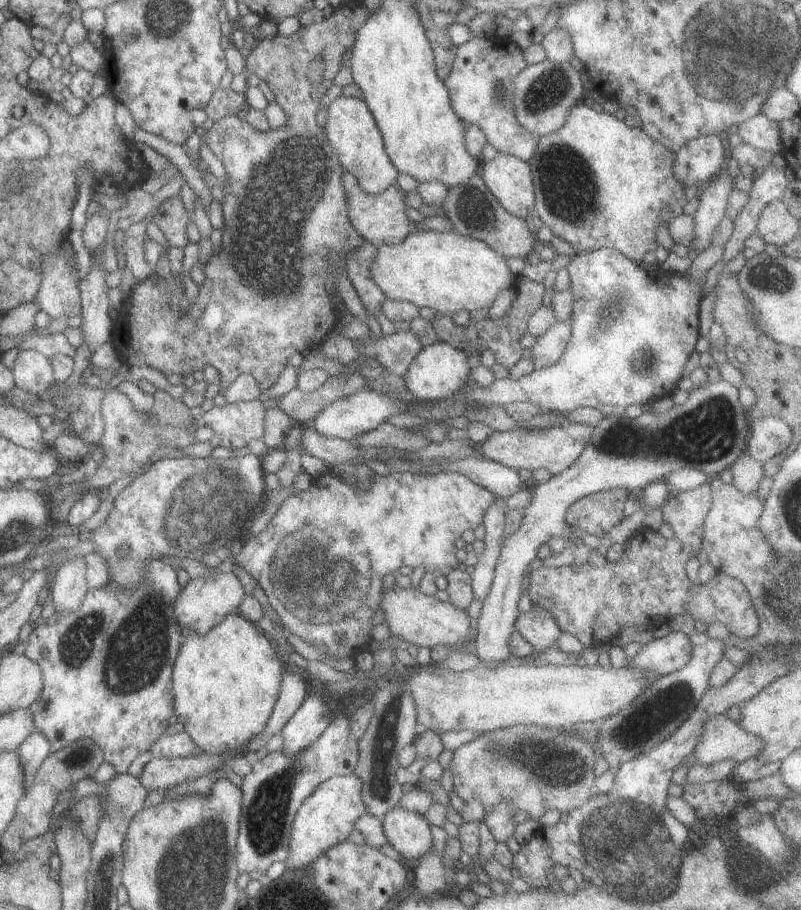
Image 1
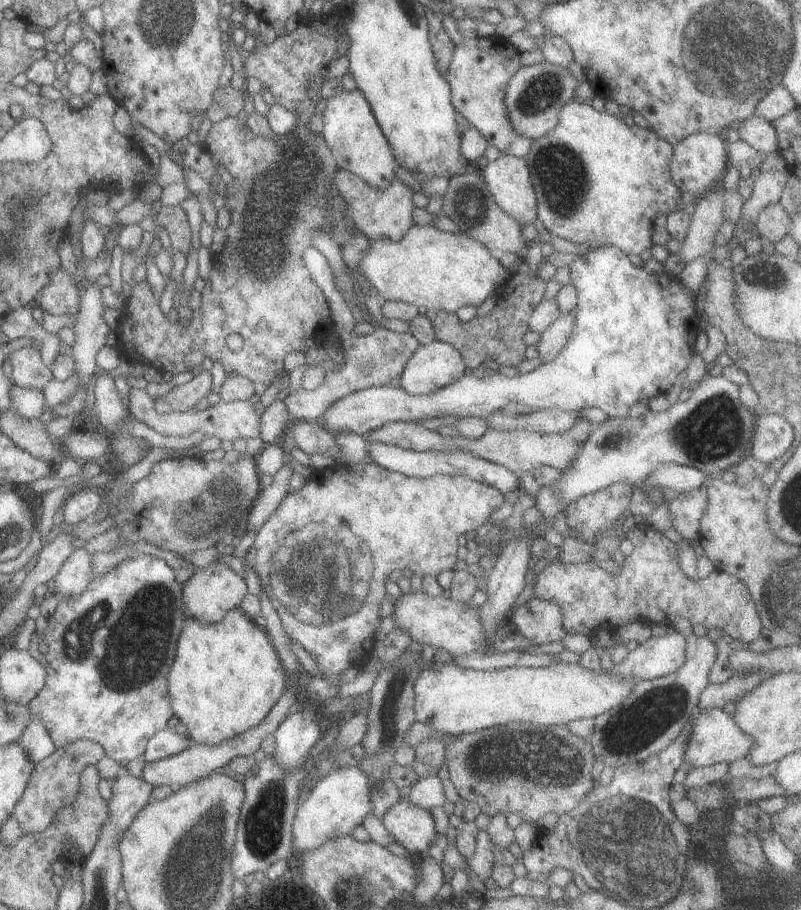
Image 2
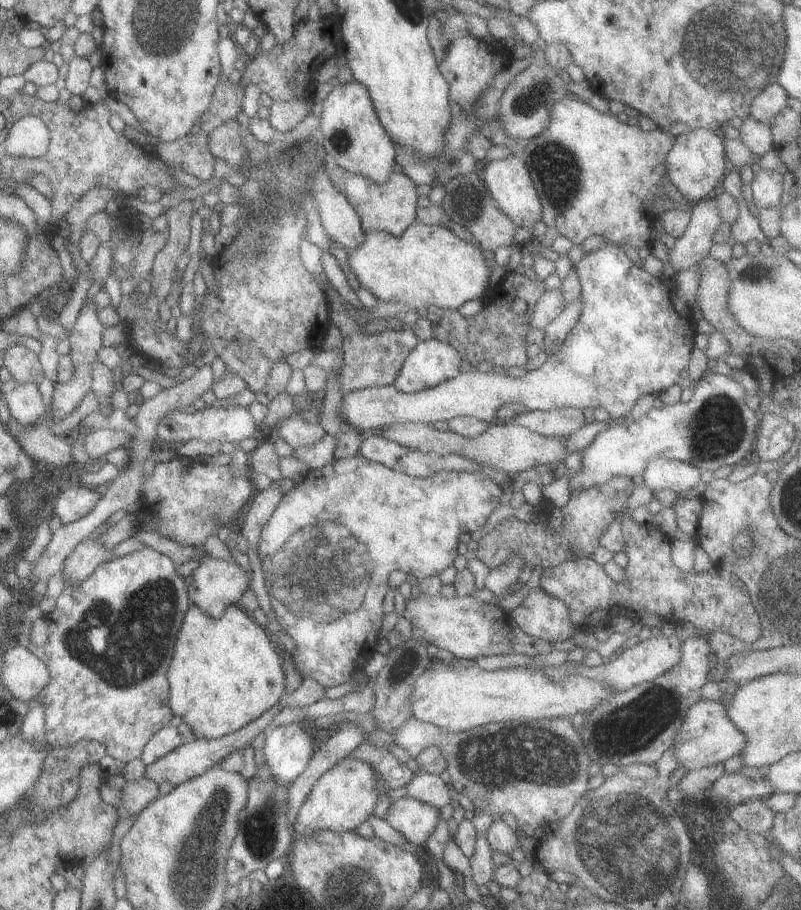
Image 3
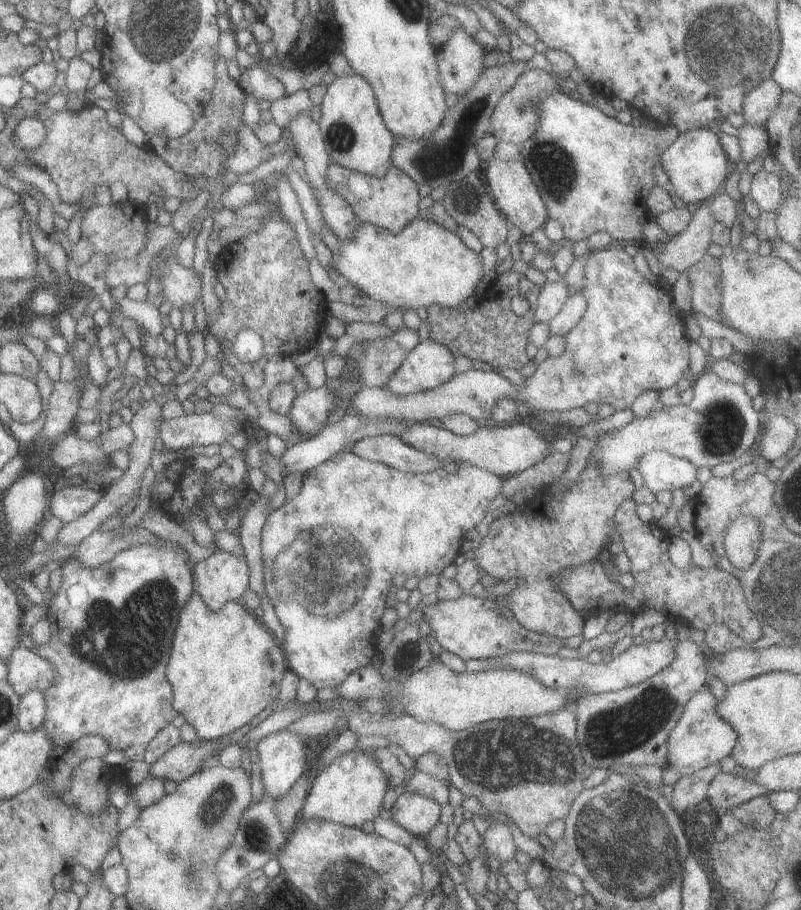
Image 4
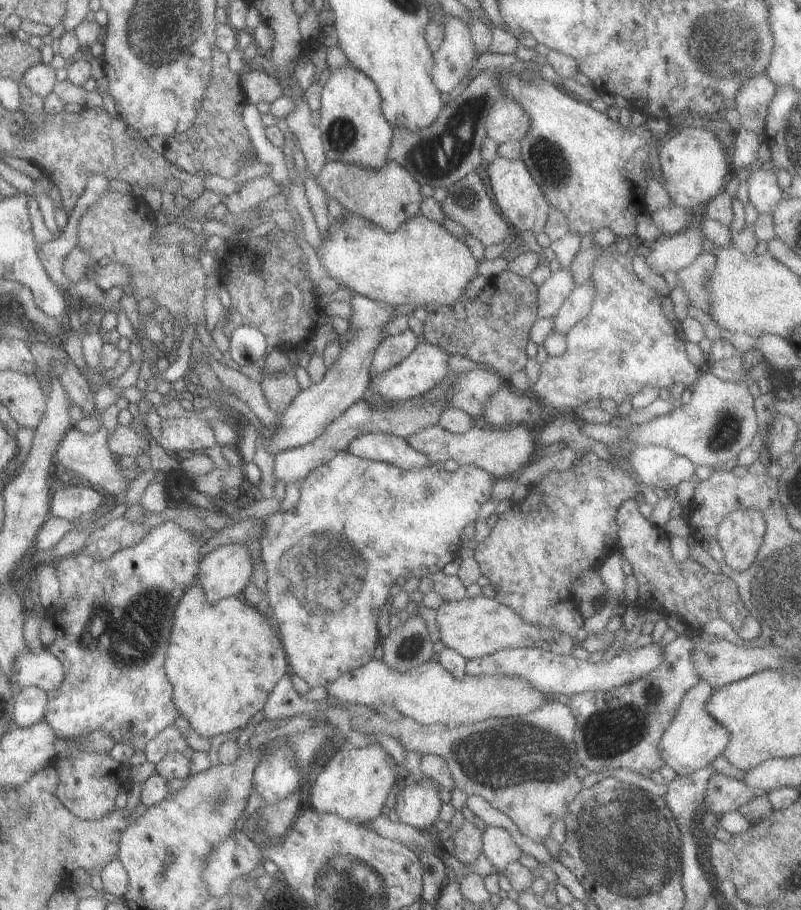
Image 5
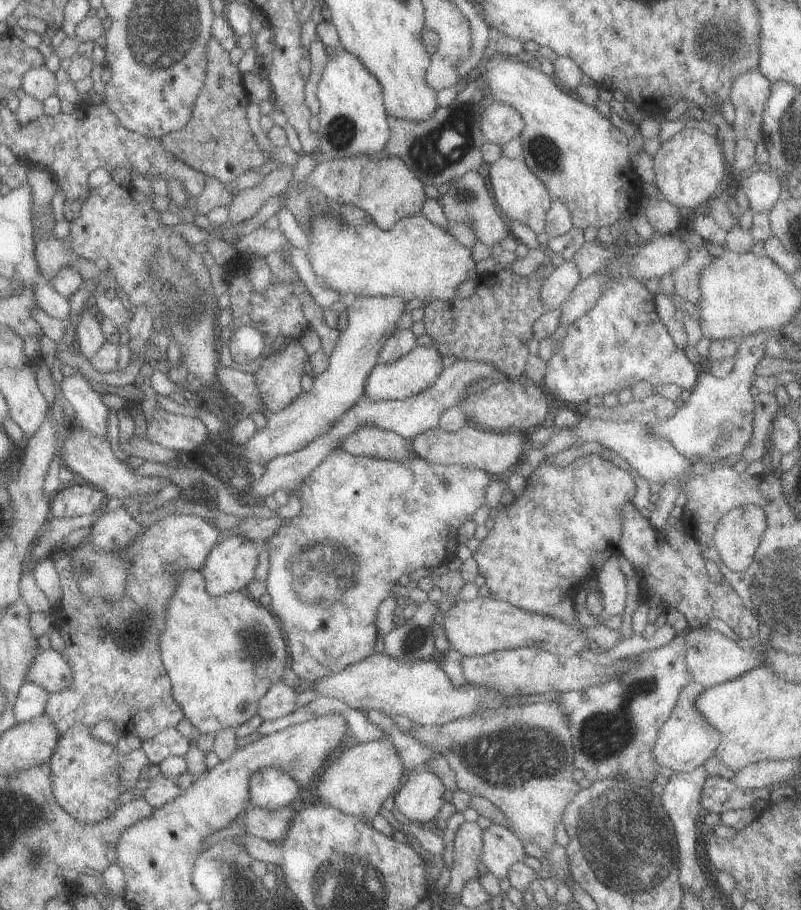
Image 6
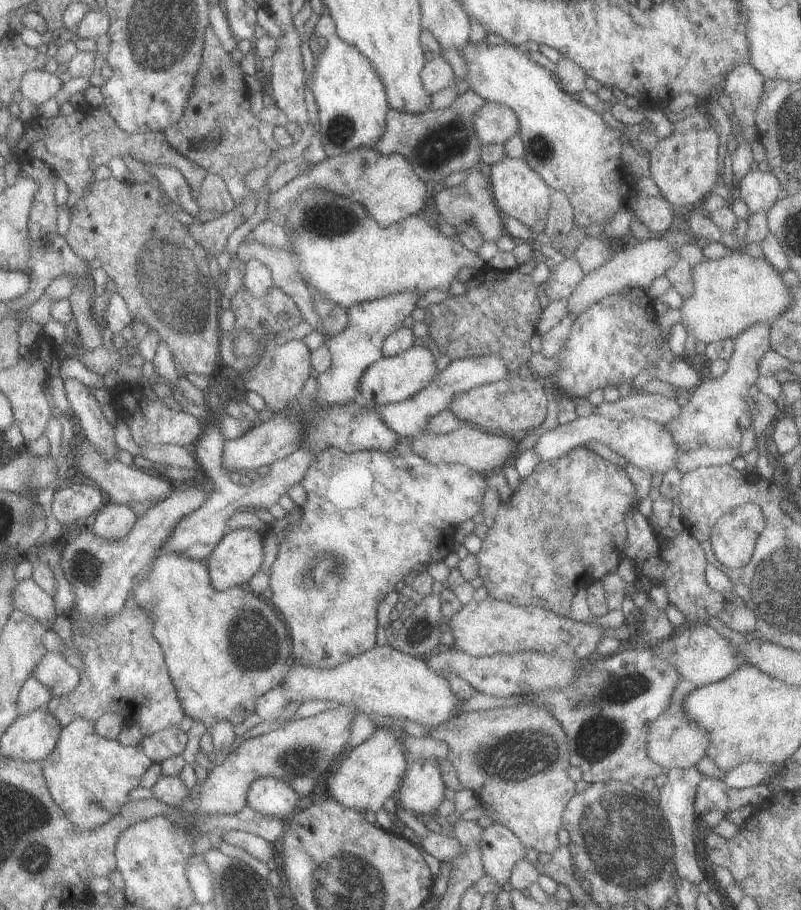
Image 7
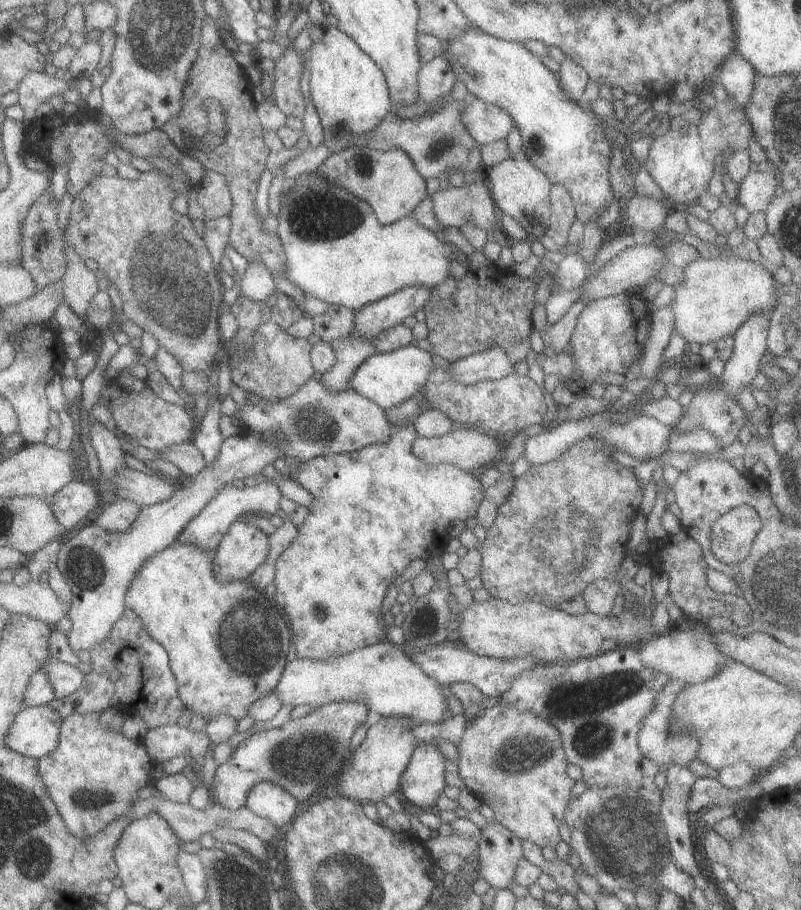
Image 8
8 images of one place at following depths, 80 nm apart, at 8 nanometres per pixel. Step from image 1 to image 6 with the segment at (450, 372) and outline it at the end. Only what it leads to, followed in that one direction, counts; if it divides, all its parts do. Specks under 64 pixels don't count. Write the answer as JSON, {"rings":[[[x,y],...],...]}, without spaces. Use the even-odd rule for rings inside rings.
{"rings":[[[415,346],[392,363],[374,364],[364,384],[364,394],[372,401],[404,399],[426,389],[443,370],[442,356],[433,347]]]}

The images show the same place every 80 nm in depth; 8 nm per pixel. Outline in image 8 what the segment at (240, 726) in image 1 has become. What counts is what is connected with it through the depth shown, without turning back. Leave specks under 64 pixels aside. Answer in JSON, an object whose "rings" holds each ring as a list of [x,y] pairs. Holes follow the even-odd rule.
{"rings":[[[176,540],[173,541],[163,550],[150,556],[139,567],[139,570],[127,587],[126,595],[124,596],[124,606],[133,610],[142,622],[146,633],[165,649],[168,656],[168,665],[176,684],[176,695],[183,703],[184,708],[189,709],[192,714],[198,714],[199,717],[204,719],[210,719],[216,715],[227,715],[238,721],[246,716],[247,709],[254,700],[265,696],[265,694],[274,689],[286,663],[285,654],[287,654],[291,644],[291,633],[289,627],[285,624],[285,620],[281,618],[281,614],[275,612],[275,608],[273,608],[275,606],[274,602],[267,600],[267,598],[271,598],[270,596],[266,595],[264,591],[259,591],[251,586],[247,580],[218,583],[214,579],[211,570],[211,559],[210,552],[199,550],[193,545],[180,543]]]}

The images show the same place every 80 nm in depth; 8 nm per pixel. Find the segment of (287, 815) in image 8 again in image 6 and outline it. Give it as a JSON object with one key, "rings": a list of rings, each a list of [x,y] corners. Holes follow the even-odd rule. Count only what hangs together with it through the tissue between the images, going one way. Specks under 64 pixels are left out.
{"rings":[[[277,767],[257,769],[248,780],[248,800],[267,810],[298,805],[297,790],[297,780]]]}

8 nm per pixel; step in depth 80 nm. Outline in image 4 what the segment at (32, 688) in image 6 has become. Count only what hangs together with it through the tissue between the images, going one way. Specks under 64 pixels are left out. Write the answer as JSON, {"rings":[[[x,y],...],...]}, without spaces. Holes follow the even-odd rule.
{"rings":[[[33,689],[23,693],[19,697],[16,712],[17,730],[31,732],[41,727],[45,711],[45,701],[42,691]]]}

